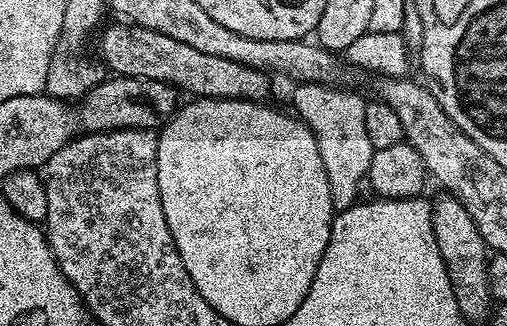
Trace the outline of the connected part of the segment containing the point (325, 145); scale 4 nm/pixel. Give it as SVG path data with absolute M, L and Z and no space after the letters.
M322 83L296 84L292 108L315 134L326 180L329 181L330 199L337 211L351 207L358 200L374 151L365 128L366 100L341 88Z

